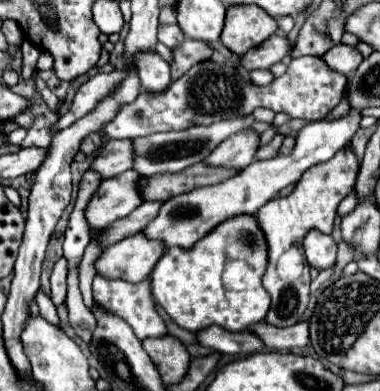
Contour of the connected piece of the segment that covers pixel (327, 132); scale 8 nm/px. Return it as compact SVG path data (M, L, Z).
M349 110L345 116L337 120L309 122L297 132L295 146L289 156L255 160L251 162L251 166L247 166L243 172L239 172L235 178L229 178L227 182L197 188L197 190L191 190L189 194L179 194L175 198L169 198L161 206L159 216L153 222L149 222L143 232L147 234L147 238L163 240L165 248L175 244L183 248L191 248L209 230L213 230L215 224L223 222L225 218L233 218L237 214L255 214L263 204L275 198L279 190L283 190L289 184L295 184L307 168L333 158L335 152L339 152L351 142L351 138L359 130L359 122L361 122L361 110Z

